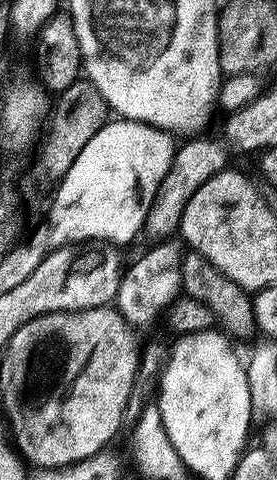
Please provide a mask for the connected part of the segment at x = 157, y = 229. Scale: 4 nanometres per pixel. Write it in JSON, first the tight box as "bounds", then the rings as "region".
{"bounds":[141,138,228,242],"region":[[[203,138],[190,139],[193,141],[189,144],[183,144],[180,148],[178,145],[174,149],[169,170],[165,174],[165,178],[161,178],[155,196],[151,199],[151,204],[145,214],[141,232],[144,237],[148,236],[148,241],[158,242],[172,239],[179,232],[179,223],[189,198],[193,198],[193,194],[197,194],[199,187],[210,176],[215,176],[228,167],[227,156],[215,141],[199,139]]]}

